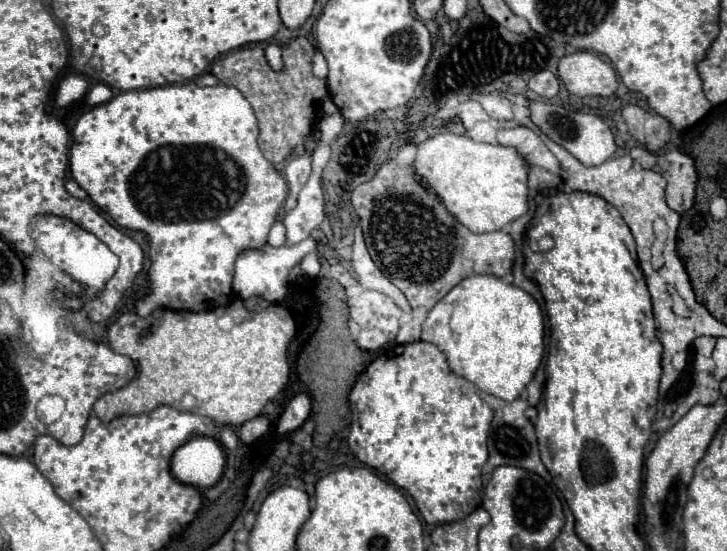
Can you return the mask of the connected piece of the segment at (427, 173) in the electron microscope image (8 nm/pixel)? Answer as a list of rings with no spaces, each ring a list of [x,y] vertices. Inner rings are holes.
[[[442,132],[420,144],[414,170],[436,192],[448,212],[476,234],[502,230],[528,212],[530,162],[512,146],[486,144],[466,134]]]

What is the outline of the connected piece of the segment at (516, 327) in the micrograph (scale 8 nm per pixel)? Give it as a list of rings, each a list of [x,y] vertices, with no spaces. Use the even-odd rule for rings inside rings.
[[[474,274],[430,310],[422,324],[422,340],[446,354],[454,374],[496,398],[516,400],[542,362],[544,318],[538,302],[526,290],[498,276]]]

